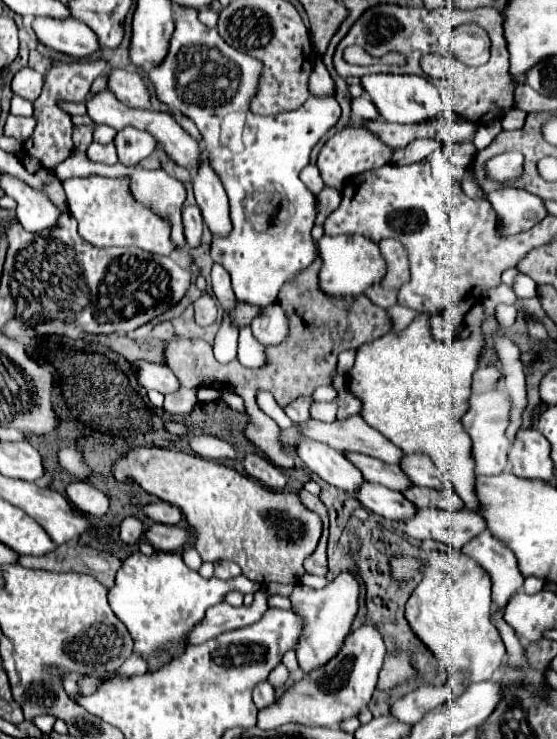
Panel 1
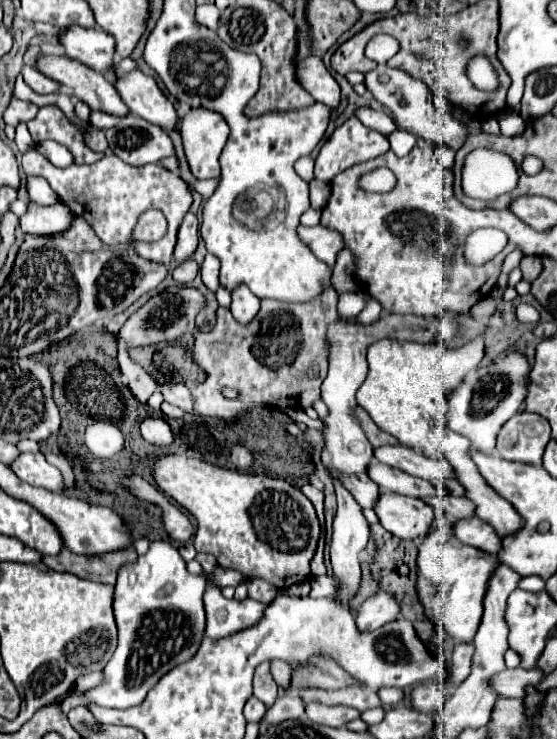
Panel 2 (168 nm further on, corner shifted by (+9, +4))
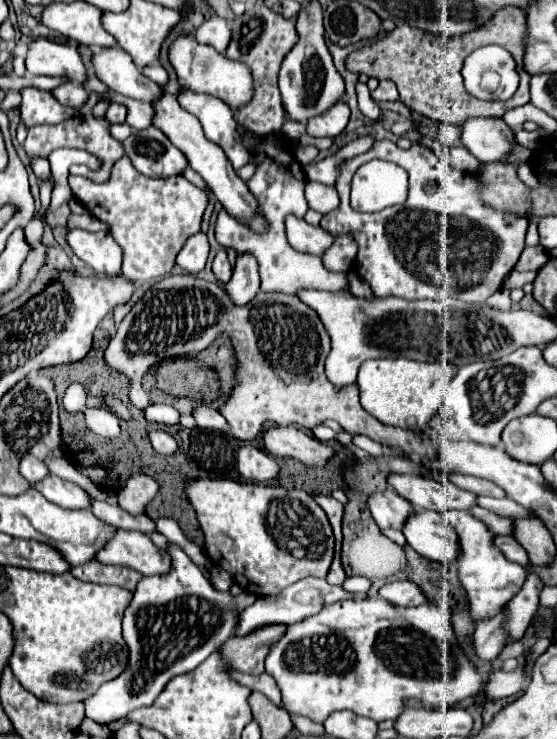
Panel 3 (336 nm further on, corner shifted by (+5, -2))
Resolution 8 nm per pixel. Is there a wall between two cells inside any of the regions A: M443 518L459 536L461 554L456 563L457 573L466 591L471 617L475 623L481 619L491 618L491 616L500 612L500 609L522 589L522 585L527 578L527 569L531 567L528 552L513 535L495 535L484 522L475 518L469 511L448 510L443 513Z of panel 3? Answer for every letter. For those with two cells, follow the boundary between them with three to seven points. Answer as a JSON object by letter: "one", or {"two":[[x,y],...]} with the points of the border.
{"A":{"two":[[495,535],[492,542],[502,554],[511,561],[515,561],[527,568]]}}

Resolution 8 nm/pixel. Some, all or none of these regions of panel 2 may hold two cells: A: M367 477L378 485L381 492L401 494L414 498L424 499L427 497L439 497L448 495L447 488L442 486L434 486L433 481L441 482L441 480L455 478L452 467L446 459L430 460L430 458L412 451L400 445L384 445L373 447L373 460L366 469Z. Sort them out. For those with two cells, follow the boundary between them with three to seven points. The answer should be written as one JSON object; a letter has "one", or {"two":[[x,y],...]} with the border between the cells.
{"A":{"two":[[373,459],[398,467],[403,471],[431,482]]}}

